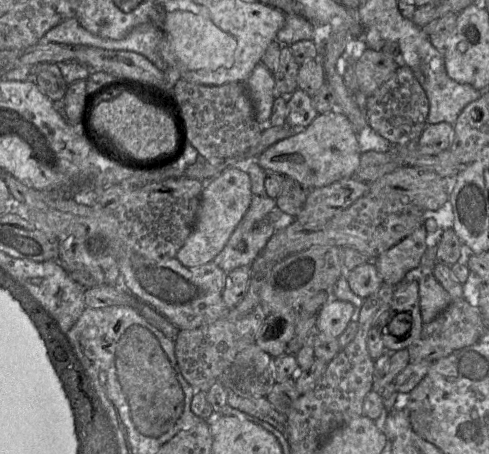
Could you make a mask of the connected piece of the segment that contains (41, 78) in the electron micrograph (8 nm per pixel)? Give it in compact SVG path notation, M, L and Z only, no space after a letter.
M40 63L32 68L30 80L33 80L40 91L53 103L62 103L68 84L65 82L58 64Z

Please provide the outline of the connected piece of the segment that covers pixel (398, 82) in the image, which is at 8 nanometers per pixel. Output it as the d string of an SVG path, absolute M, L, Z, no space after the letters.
M400 64L391 78L367 100L367 120L371 128L393 146L413 143L426 126L429 100L410 67Z

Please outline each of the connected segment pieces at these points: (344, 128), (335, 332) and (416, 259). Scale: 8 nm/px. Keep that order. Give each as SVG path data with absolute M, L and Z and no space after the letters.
M335 109L319 114L303 132L277 142L260 154L256 161L266 171L280 173L313 189L354 177L360 157L361 148L351 122Z
M331 297L318 311L315 332L338 338L347 328L354 311L352 303Z
M423 224L398 244L371 260L385 284L398 285L404 281L409 271L420 266L427 249L426 236L427 230Z

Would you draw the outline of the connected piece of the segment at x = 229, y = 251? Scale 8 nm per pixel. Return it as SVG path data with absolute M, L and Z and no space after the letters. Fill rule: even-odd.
M254 196L250 208L238 224L223 250L214 258L213 263L227 274L242 266L250 266L261 254L269 239L277 230L286 228L294 218L277 209L276 200L268 196ZM266 219L261 226L261 222Z

